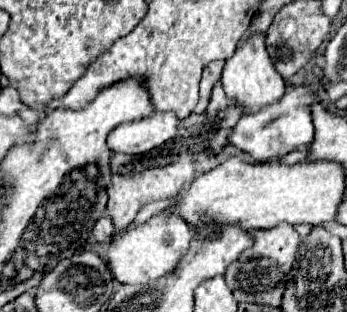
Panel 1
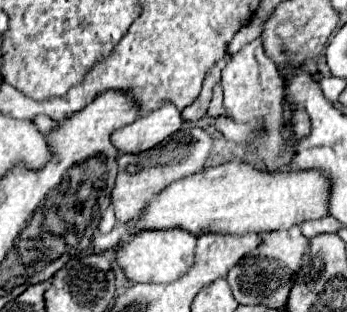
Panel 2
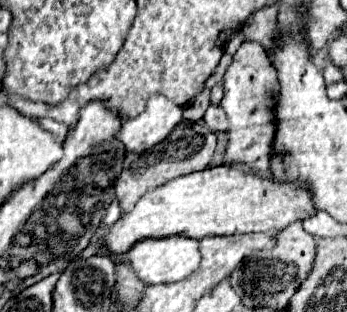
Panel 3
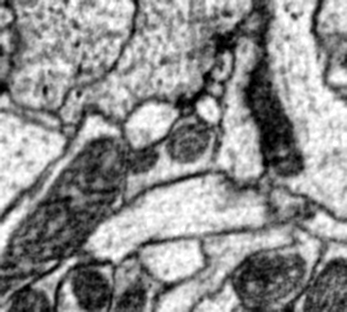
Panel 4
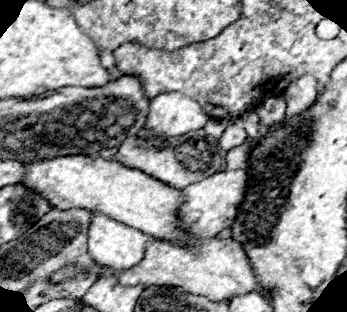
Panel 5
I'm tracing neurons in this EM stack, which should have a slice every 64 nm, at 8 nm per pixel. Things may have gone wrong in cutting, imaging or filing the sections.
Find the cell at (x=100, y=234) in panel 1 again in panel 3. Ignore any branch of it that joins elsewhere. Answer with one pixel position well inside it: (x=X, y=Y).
(x=112, y=215)

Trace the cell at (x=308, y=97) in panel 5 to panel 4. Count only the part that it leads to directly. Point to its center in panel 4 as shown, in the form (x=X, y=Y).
(x=240, y=155)

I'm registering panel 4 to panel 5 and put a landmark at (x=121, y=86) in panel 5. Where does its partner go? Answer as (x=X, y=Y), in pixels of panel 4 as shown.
(x=89, y=135)

